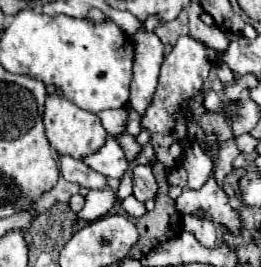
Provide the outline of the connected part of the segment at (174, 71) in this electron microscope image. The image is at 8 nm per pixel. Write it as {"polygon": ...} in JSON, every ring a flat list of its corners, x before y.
{"polygon":[[192,35,178,37,172,51,164,57,158,89,156,89,146,113,140,117,140,123,144,129,150,131,150,145,156,153,156,159,166,167,166,171,182,165,184,153,190,145,190,137,188,137,190,113,184,107,184,103,198,95,204,81,208,79,208,71,214,61,216,61,216,53,212,49,208,49,204,43,196,41]]}

